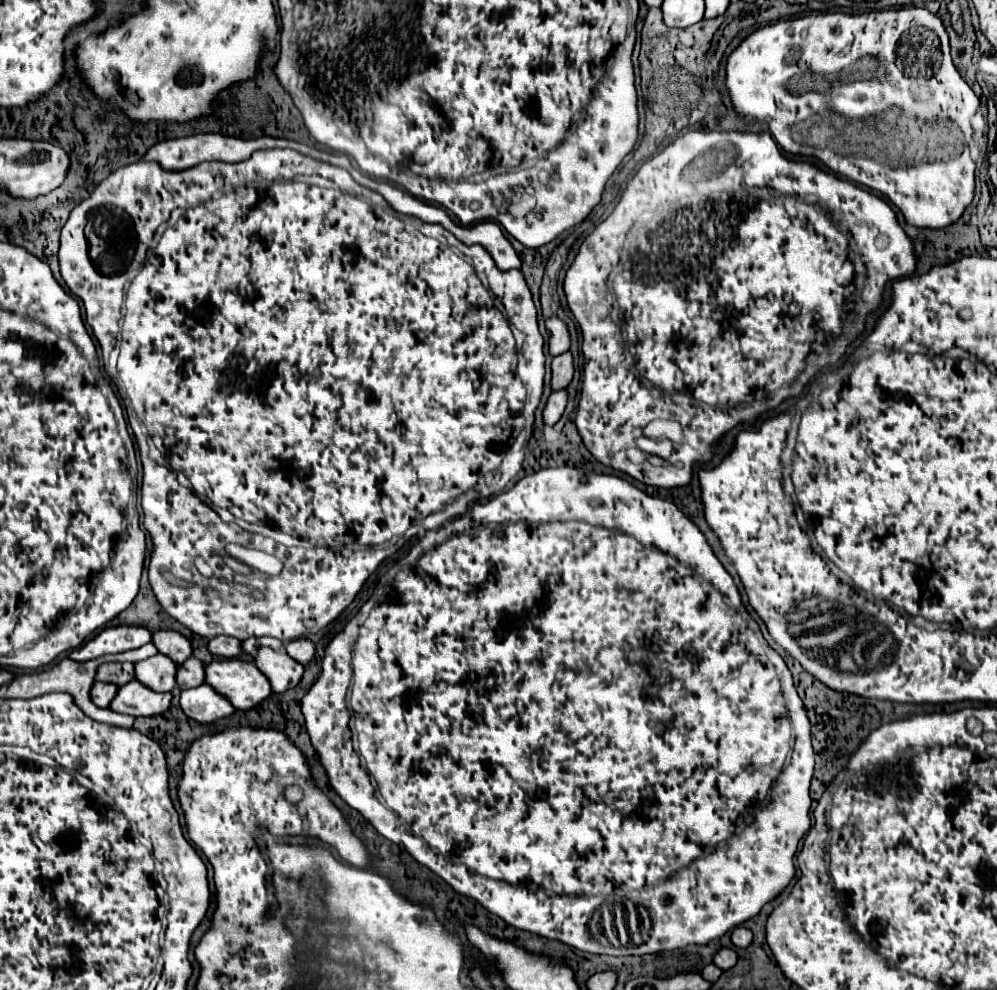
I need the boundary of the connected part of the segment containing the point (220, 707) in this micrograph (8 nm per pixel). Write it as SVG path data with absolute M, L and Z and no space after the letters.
M208 684L182 690L180 706L188 718L192 718L200 724L214 722L214 720L230 716L234 712L234 706L230 704L230 700L226 700L220 692L216 692Z

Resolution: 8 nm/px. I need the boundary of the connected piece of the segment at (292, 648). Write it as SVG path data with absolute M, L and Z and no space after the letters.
M298 638L298 640L292 640L292 642L286 646L286 652L288 652L294 660L308 664L308 662L314 658L314 654L316 654L316 644L314 644L312 640L308 640L308 638Z

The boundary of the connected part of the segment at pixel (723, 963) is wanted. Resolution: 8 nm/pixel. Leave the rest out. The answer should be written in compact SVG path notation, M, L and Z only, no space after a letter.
M720 948L720 950L716 952L716 956L714 956L714 964L720 966L722 970L732 968L732 966L736 964L736 960L738 960L738 954L736 954L736 950L732 950L732 948Z

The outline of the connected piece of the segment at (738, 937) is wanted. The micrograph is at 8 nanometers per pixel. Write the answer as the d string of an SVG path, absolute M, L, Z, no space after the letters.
M738 926L732 930L732 944L738 948L746 948L752 942L752 932L746 926Z

